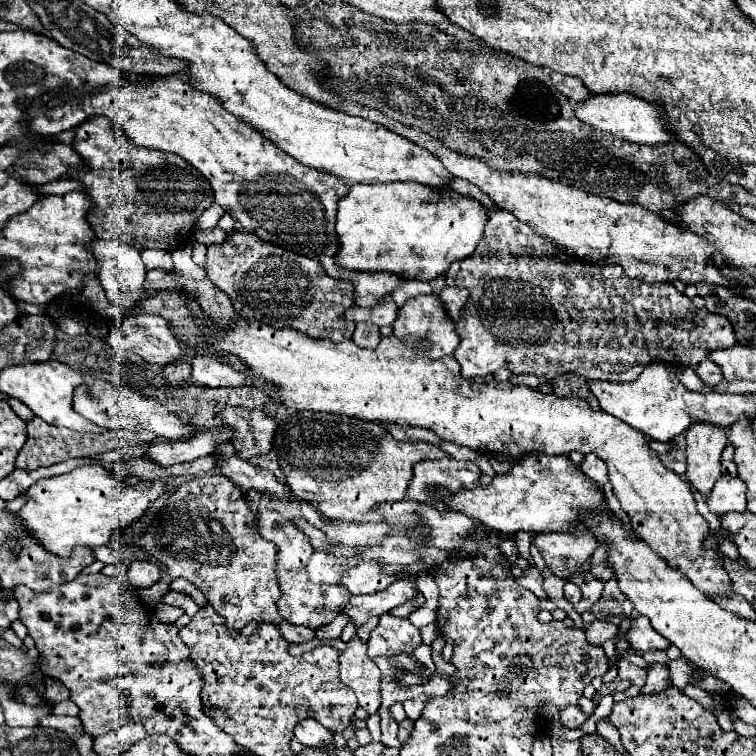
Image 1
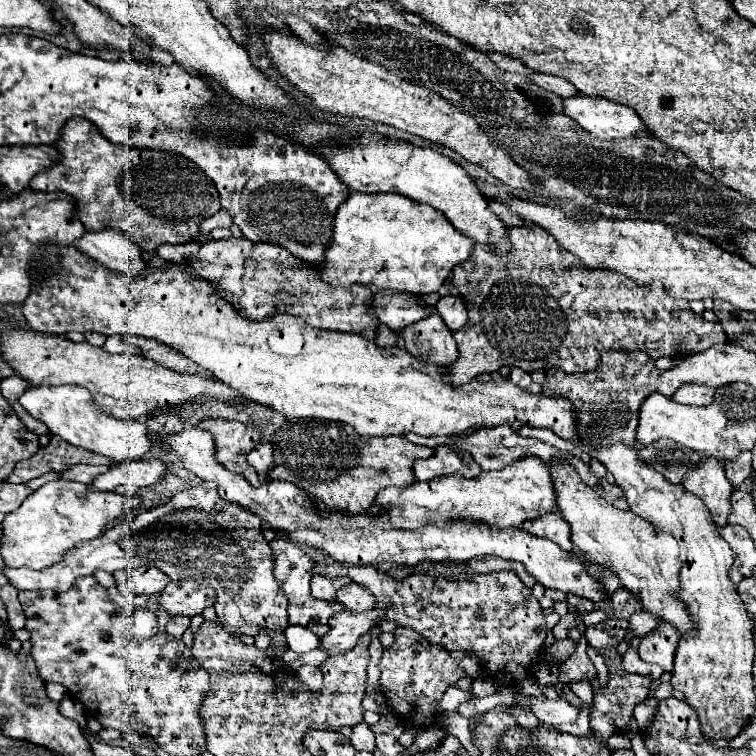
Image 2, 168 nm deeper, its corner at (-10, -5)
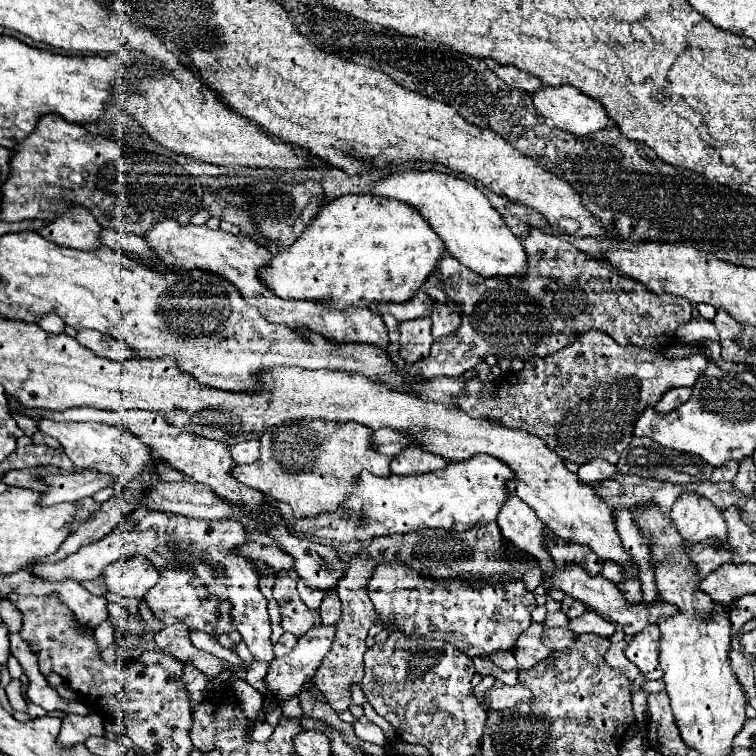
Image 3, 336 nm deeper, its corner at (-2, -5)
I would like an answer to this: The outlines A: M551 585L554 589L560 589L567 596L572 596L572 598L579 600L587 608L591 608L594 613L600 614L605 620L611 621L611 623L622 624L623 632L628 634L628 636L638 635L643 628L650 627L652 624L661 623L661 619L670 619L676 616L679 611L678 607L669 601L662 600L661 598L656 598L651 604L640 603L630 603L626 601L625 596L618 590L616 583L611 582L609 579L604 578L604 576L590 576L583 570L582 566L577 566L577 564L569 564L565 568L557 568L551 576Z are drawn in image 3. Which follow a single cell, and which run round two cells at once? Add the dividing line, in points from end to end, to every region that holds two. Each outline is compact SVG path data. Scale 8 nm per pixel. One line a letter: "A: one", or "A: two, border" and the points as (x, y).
A: one

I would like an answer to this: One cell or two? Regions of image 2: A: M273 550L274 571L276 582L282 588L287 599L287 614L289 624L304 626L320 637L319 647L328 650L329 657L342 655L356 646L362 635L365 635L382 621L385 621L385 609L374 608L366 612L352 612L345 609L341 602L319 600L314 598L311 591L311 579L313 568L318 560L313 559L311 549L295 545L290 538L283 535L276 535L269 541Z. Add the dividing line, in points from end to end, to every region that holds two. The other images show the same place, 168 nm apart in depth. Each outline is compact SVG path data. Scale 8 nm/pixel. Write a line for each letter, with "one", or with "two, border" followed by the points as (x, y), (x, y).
A: two, border (345, 609), (334, 613), (328, 619), (329, 629), (320, 638)

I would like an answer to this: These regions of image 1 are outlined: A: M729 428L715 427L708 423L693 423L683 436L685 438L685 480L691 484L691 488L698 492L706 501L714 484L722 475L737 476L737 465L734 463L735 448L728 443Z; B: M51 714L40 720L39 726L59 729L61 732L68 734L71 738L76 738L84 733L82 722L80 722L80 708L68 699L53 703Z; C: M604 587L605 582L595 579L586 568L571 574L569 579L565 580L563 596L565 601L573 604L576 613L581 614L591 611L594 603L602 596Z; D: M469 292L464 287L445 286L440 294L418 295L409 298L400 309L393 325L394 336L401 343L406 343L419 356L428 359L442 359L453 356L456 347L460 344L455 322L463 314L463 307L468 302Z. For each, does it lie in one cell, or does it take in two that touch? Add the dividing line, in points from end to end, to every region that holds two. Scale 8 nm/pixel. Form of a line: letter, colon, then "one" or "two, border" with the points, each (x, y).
A: two, border (728, 443), (721, 451), (720, 456), (720, 470), (722, 474)
B: two, border (51, 714), (65, 715), (78, 717)
C: two, border (568, 579), (571, 579), (581, 592), (581, 597), (573, 604)
D: two, border (438, 296), (437, 298), (447, 316), (455, 321)

